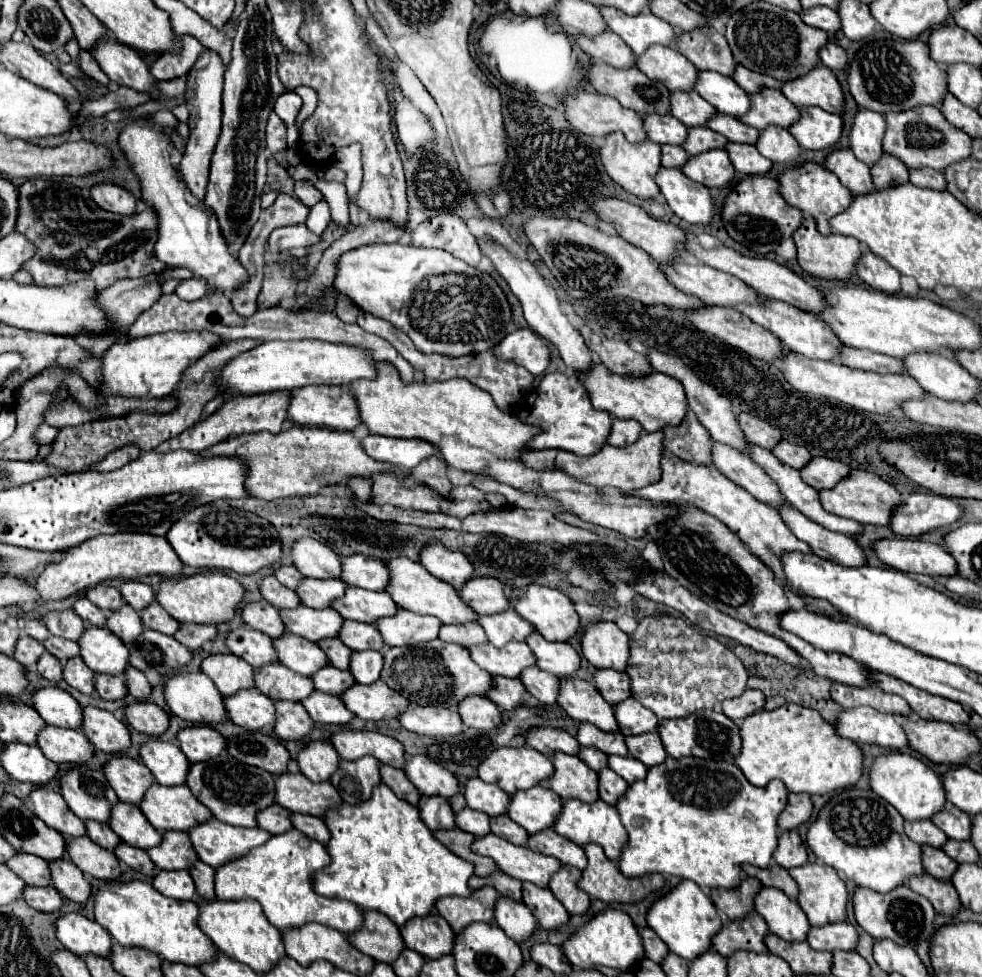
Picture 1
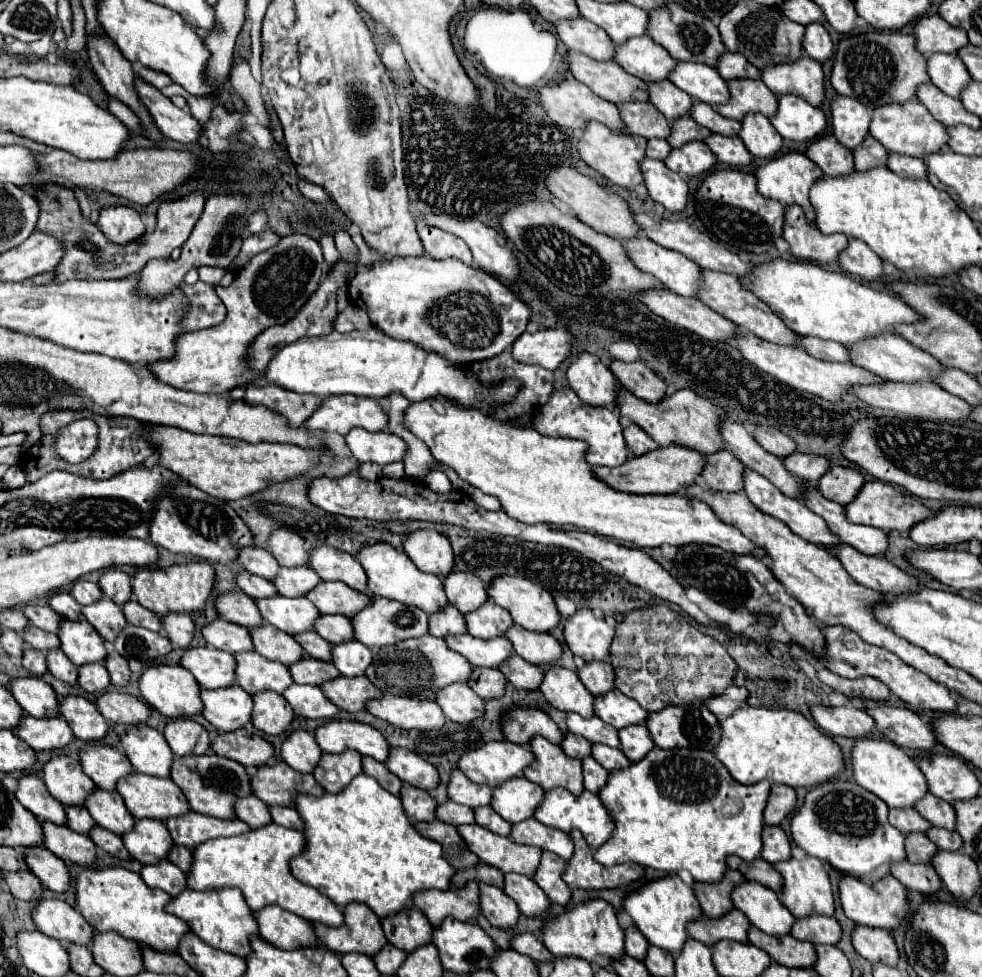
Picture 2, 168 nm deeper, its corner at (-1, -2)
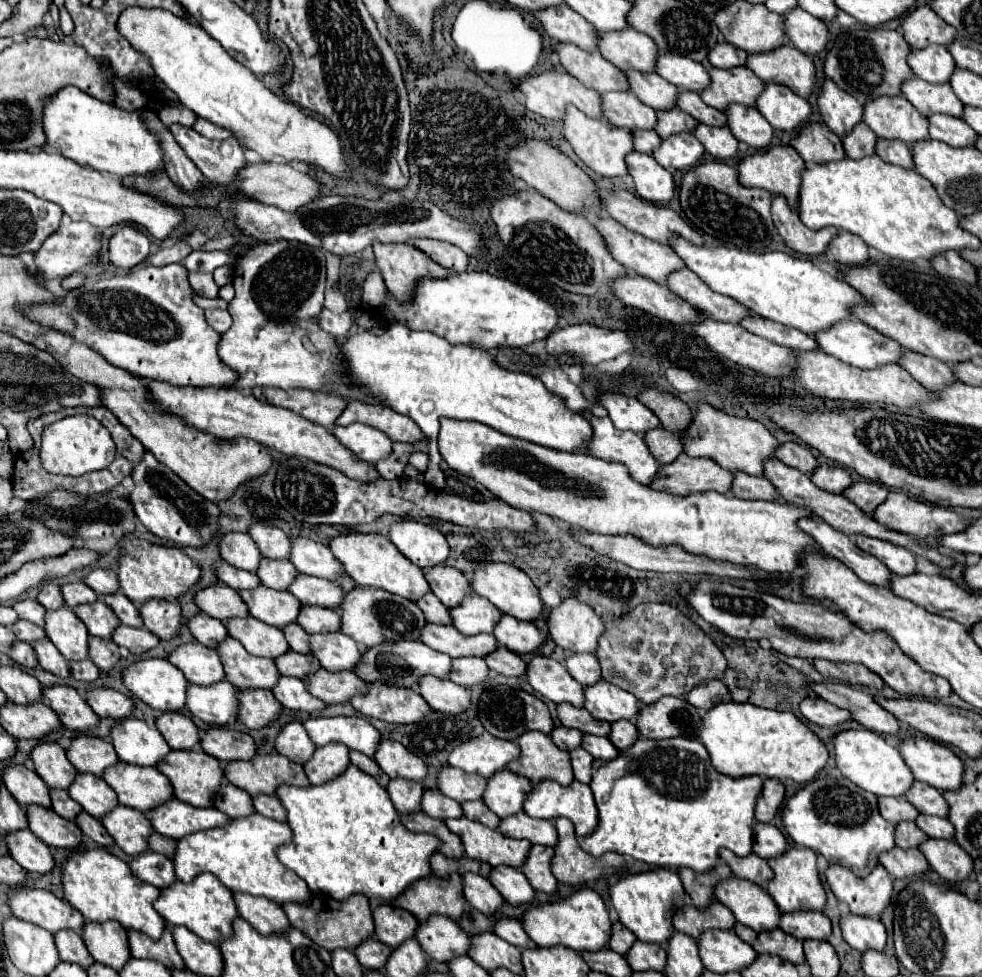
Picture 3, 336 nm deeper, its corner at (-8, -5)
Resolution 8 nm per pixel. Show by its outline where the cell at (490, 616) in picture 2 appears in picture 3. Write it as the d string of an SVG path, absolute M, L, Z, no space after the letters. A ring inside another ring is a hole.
M471 593L457 607L449 609L451 625L463 635L491 633L495 623L499 623L499 609L491 601Z

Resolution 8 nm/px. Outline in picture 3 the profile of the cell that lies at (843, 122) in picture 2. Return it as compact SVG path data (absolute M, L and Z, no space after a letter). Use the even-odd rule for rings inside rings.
M829 77L819 91L817 105L825 125L839 137L849 133L863 117L863 105L853 95L839 89Z

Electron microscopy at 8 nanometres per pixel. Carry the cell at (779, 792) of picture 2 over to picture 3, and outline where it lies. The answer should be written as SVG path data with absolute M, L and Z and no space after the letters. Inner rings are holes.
M763 779L763 795L759 795L755 803L755 819L761 823L769 823L783 805L783 799L783 783L779 779Z

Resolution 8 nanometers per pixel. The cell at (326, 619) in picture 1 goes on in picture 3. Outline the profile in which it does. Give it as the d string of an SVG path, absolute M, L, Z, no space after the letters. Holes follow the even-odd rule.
M263 585L247 591L239 591L241 599L245 601L245 605L249 607L249 615L273 625L273 627L285 627L287 623L293 623L299 615L301 603L299 599L295 599L289 591L275 591L275 589L267 589Z

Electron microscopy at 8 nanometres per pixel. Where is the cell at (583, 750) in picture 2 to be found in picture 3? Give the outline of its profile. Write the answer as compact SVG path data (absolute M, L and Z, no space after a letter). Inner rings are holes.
M555 725L549 737L553 739L553 743L555 743L559 749L563 749L563 751L571 751L571 749L575 749L575 747L581 745L581 737L583 737L583 733L581 733L579 729L571 729L571 727Z

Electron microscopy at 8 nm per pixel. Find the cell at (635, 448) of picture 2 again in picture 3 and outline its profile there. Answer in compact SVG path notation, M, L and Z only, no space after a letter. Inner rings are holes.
M663 427L655 429L655 431L649 431L645 435L645 443L647 447L651 449L653 457L661 463L661 465L667 465L667 463L673 463L679 453L683 453L683 443L677 435L665 431Z

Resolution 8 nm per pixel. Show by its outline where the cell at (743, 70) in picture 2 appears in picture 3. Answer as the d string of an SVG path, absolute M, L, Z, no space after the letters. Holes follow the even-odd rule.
M723 41L723 43L719 43L719 47L713 47L713 49L707 53L707 59L709 59L709 63L711 63L713 67L731 69L731 67L745 65L747 53Z

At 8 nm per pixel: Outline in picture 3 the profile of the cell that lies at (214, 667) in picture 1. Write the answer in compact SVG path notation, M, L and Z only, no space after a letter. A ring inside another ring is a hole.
M183 643L175 647L167 659L183 671L189 683L195 685L213 685L225 677L219 655L209 647L201 647L199 643Z

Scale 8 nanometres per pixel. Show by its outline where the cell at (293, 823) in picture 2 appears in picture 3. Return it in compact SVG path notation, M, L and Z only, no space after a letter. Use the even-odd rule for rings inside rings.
M257 795L253 797L253 809L265 817L277 819L277 821L285 821L285 809L279 803L277 797L271 795Z

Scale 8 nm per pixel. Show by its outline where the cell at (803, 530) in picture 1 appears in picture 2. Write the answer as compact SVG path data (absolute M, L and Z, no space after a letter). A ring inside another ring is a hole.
M848 544L822 546L822 548L830 552L834 558L838 558L844 570L848 570L848 574L866 588L888 594L918 590L918 580L904 574L900 568L890 564L884 556L864 556L862 552L856 552L856 548Z

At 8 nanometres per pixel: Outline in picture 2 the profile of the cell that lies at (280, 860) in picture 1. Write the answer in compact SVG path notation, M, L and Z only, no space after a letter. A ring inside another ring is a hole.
M268 824L266 828L250 830L244 836L218 838L200 844L194 850L194 864L188 874L188 888L192 890L220 890L220 888L240 888L248 906L256 912L258 908L278 904L280 908L294 912L310 922L320 922L326 926L344 924L344 912L332 904L316 888L300 884L288 868L292 856L304 852L304 834L298 830L288 830L278 824Z

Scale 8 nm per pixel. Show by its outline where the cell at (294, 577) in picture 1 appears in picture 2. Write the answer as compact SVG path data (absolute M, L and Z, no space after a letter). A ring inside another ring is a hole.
M252 546L252 548L242 548L240 550L240 558L238 558L244 568L252 574L258 574L266 580L274 580L276 578L276 572L280 570L280 564L278 560L264 548L258 548L258 546Z

